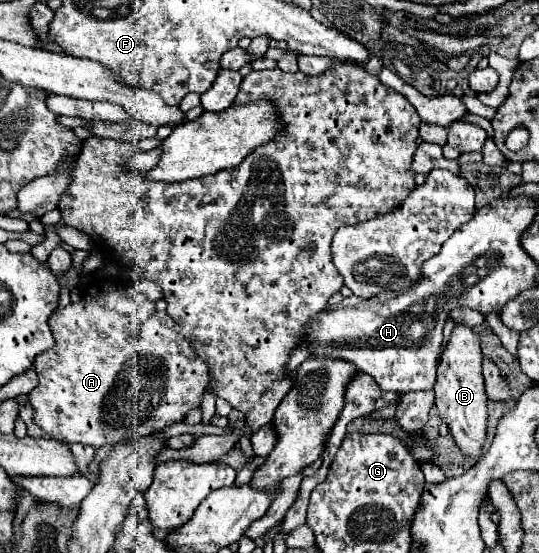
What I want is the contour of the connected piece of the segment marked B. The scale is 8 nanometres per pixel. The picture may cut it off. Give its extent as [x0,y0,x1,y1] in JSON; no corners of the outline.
[435,323,487,461]

